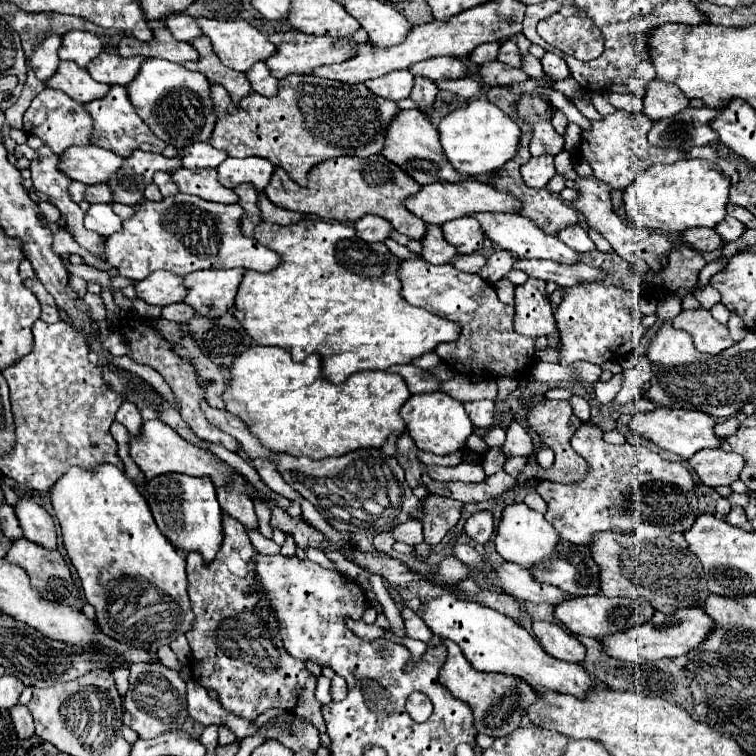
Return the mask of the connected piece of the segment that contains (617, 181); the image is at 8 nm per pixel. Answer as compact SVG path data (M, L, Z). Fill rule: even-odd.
M616 111L614 115L604 117L602 121L592 121L592 129L582 133L578 155L588 159L594 177L608 183L612 189L626 189L642 171L650 169L656 163L674 163L684 159L684 153L678 149L660 149L648 143L646 135L652 129L652 121L646 115L634 115L628 111Z

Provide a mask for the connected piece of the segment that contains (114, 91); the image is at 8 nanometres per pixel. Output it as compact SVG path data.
M120 85L110 87L110 91L102 99L98 99L94 103L86 103L84 107L90 113L90 117L94 119L94 133L90 135L90 139L92 139L94 145L98 145L102 149L110 149L110 151L114 151L118 155L124 155L124 157L128 157L130 151L136 151L136 149L150 151L150 153L162 153L164 151L166 143L160 141L144 125L144 121L136 115L136 111L134 111L134 107L132 107L132 103L130 103L128 93L126 93L124 87L120 87Z

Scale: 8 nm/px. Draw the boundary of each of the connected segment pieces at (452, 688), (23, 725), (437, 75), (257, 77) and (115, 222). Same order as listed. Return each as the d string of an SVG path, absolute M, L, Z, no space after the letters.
M444 639L444 645L448 647L448 659L444 667L440 669L440 683L458 699L466 701L474 713L474 727L478 733L490 735L490 737L504 737L510 735L522 719L522 711L536 701L534 689L524 683L518 677L500 675L500 673L480 673L474 671L472 665L466 661L462 651L456 643Z
M16 705L10 709L10 715L12 715L12 723L14 723L14 729L18 733L20 739L30 739L34 735L34 723L32 723L32 715L28 711L28 707L24 705Z
M432 57L432 59L426 59L422 63L414 63L414 67L410 67L408 71L414 77L426 77L432 81L460 79L460 77L470 75L468 67L456 57Z
M264 61L250 67L250 71L246 73L246 79L250 81L252 89L264 97L272 97L278 91L278 79L274 75L270 75Z
M90 205L84 217L84 227L96 231L102 237L110 237L112 233L122 229L122 219L112 211L110 205Z

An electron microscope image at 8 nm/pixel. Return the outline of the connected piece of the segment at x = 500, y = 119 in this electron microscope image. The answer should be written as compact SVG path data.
M486 99L470 101L468 107L448 113L440 121L438 133L444 155L448 157L452 167L460 175L474 175L474 177L500 169L506 161L510 161L516 155L520 141L520 127L504 111L500 111Z

